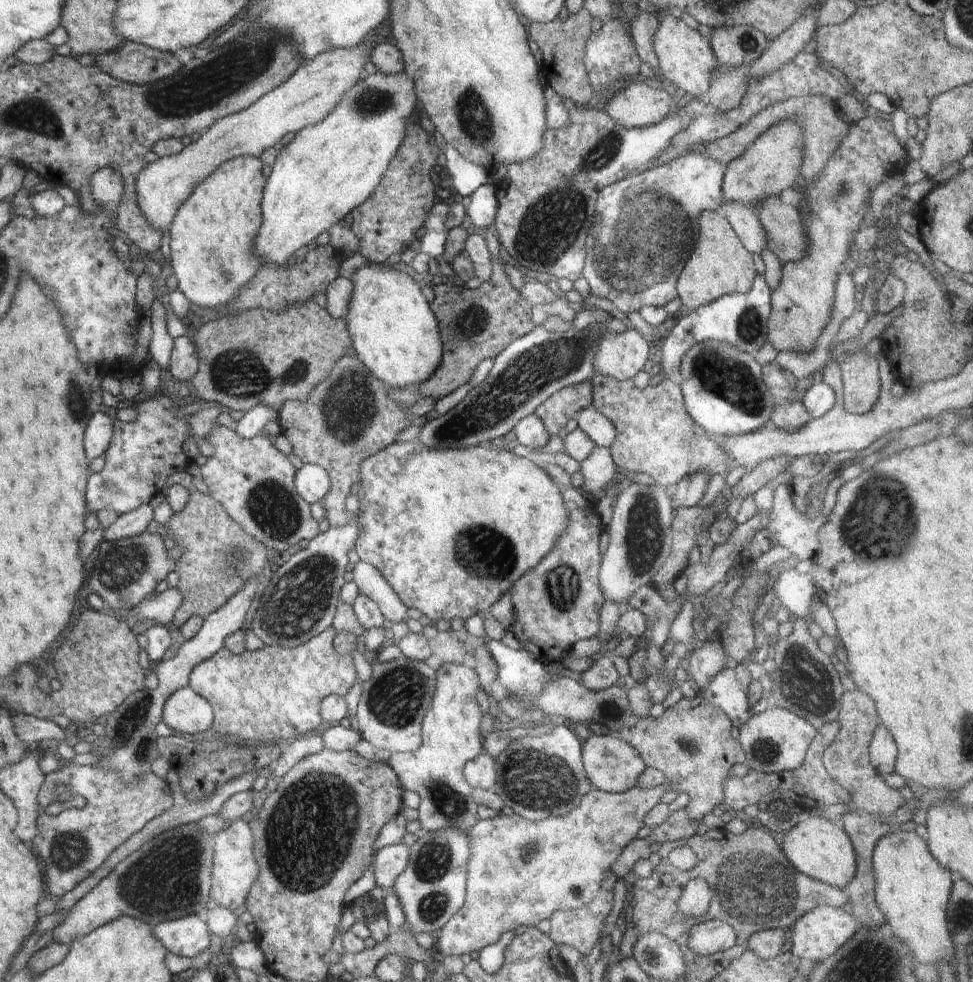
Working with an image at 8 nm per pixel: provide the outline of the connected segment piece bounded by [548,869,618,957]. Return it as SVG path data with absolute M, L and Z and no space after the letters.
M612 869L608 870L608 874L604 876L600 894L596 896L594 901L588 902L588 906L582 906L581 909L576 910L557 910L552 914L549 918L549 937L557 945L573 946L584 957L591 954L596 944L601 944L602 942L601 929L603 928L603 923L607 920L608 914L611 912L610 906L612 906L612 901L614 900L613 886L617 879L615 872Z

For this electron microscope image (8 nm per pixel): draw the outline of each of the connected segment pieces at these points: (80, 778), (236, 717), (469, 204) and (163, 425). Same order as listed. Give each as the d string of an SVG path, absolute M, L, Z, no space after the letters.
M70 764L66 768L61 766L57 771L48 773L39 799L44 804L53 802L56 799L56 788L62 784L68 784L75 796L82 796L86 806L82 809L65 809L55 816L44 811L44 814L40 814L39 836L32 844L36 854L40 854L44 878L48 881L48 892L55 901L94 872L106 860L106 856L128 836L138 832L152 818L162 815L173 804L168 781L153 772L148 772L146 778L138 782L138 786L126 786L120 774L112 768L78 764Z
M331 626L296 648L266 645L261 649L232 654L226 647L203 660L189 676L189 687L212 707L214 720L210 729L219 736L234 736L248 744L274 744L282 739L305 734L322 725L320 702L328 695L346 696L357 683L352 654L338 654L333 646L336 632Z
M480 185L465 202L466 214L476 228L494 229L497 214L495 185Z
M159 391L147 397L141 396L130 404L136 412L135 421L125 423L116 419L115 436L108 454L105 454L104 467L100 472L92 473L88 481L87 504L90 513L97 513L101 509L112 509L118 516L122 516L138 509L139 506L148 505L156 494L161 494L162 487L172 474L186 470L196 457L206 453L206 448L205 452L200 452L198 443L193 437L193 430L188 422L192 415L176 416L172 410L173 402L170 397L164 396Z

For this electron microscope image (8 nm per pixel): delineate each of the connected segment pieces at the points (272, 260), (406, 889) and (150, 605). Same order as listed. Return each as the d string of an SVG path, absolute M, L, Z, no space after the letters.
M376 71L367 78L358 80L344 92L336 108L320 124L306 126L296 133L292 142L278 151L272 172L264 185L261 202L264 224L256 236L256 250L262 256L260 268L286 265L294 259L298 249L312 247L322 232L328 232L346 214L350 214L356 206L372 196L392 158L396 156L398 146L404 138L406 124L417 113L416 102L414 81L405 72L385 75Z
M436 830L436 832L423 832L416 842L409 847L408 866L406 870L394 881L394 892L400 896L400 904L406 916L406 923L414 933L424 932L437 936L439 930L460 910L466 898L466 865L470 858L470 834L462 834L460 830Z
M175 586L168 587L163 592L152 594L147 601L139 602L138 606L134 606L132 610L138 611L139 620L150 620L155 624L164 626L170 623L174 612L180 608L182 598L184 598L184 594L180 594L178 588Z

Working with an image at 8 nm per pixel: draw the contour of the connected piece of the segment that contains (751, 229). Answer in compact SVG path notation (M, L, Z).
M730 200L730 202L724 201L719 211L738 234L748 252L760 253L767 248L766 234L752 207Z

